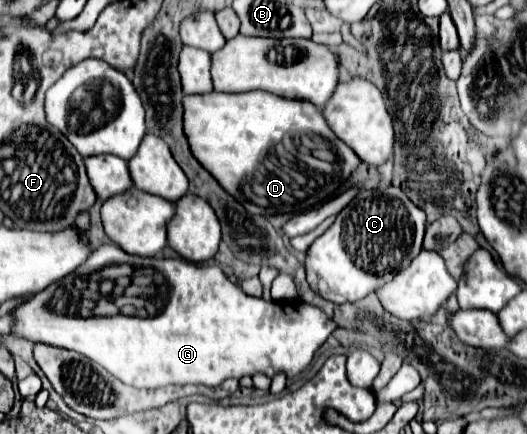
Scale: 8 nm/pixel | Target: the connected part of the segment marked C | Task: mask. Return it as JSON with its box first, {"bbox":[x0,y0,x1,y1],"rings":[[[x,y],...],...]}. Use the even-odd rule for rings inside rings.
{"bbox":[306,188,426,304],"rings":[[[374,188],[358,192],[338,214],[336,222],[312,242],[306,256],[308,284],[322,298],[344,304],[358,302],[390,282],[400,264],[404,268],[420,254],[426,214],[400,188]]]}

